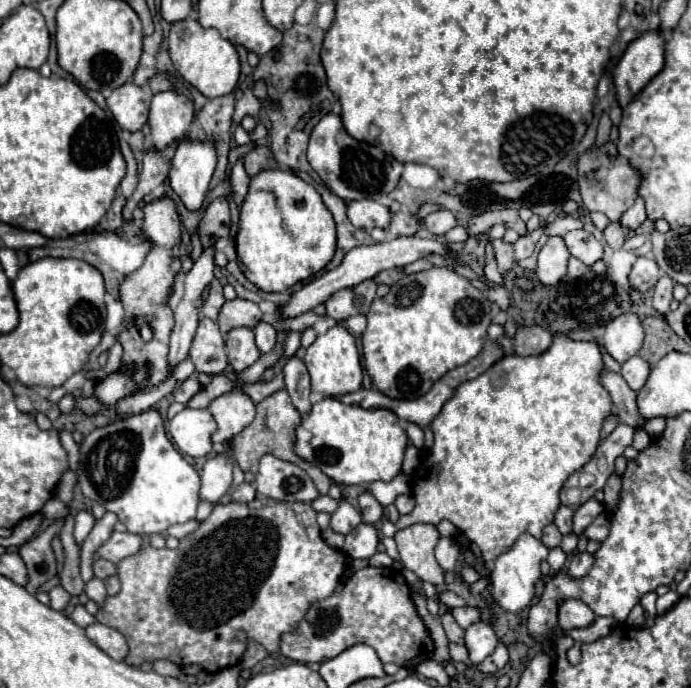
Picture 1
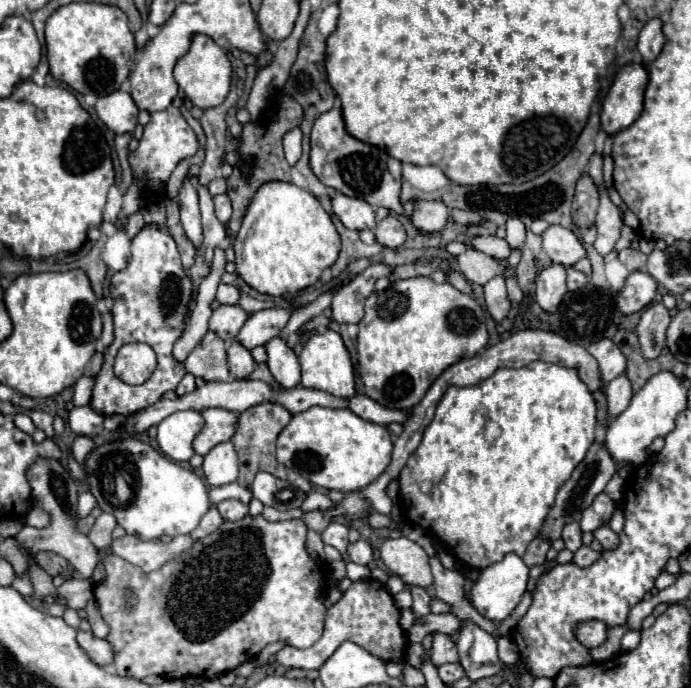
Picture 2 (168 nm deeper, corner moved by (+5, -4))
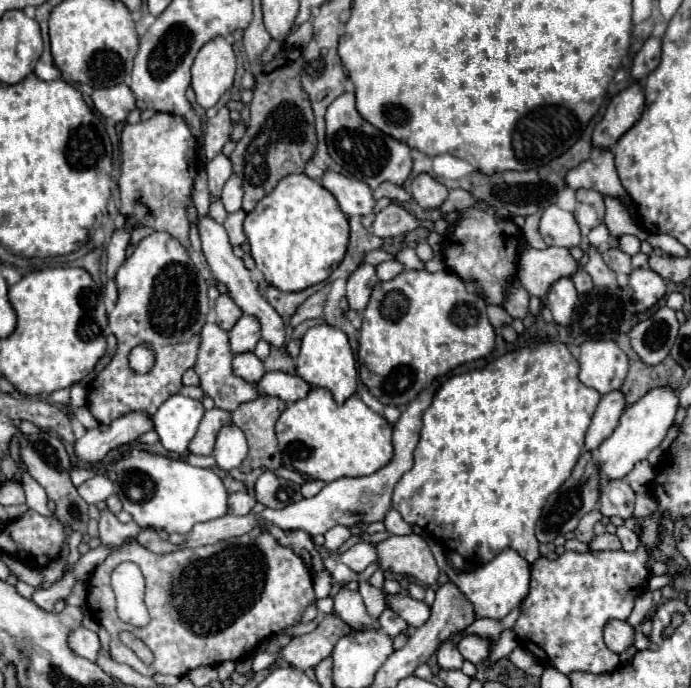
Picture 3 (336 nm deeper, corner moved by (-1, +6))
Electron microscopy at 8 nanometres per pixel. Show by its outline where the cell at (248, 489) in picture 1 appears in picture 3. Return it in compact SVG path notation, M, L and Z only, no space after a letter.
M234 492L228 496L228 514L244 516L256 506L256 498L246 492Z

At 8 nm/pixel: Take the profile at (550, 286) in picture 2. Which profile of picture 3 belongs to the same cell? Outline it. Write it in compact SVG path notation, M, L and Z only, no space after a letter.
M560 278L558 282L552 284L552 288L546 296L546 306L550 308L556 324L570 326L576 300L578 300L578 294L576 294L576 288L570 278Z

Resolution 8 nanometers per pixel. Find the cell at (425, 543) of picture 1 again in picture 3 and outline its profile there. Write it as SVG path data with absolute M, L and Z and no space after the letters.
M388 536L386 540L374 544L374 548L384 572L412 576L426 586L432 586L438 580L440 570L422 536Z

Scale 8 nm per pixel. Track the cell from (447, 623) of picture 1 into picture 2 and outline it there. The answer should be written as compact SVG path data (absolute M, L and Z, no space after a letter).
M442 632L434 634L432 640L432 662L434 666L446 664L446 662L458 662L458 650L456 650L456 642Z

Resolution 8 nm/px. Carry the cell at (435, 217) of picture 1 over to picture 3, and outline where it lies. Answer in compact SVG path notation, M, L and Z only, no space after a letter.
M418 174L412 180L412 198L422 208L438 208L448 196L448 188L434 180L430 174Z

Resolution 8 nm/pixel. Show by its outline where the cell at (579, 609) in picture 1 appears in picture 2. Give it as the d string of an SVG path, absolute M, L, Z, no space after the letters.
M600 620L578 622L574 634L580 640L580 644L584 644L586 648L594 648L606 640L606 624Z

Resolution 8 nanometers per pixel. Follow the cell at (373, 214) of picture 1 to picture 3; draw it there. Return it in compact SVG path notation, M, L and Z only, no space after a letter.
M324 172L322 186L334 194L340 208L348 216L364 216L374 208L370 186L338 172Z

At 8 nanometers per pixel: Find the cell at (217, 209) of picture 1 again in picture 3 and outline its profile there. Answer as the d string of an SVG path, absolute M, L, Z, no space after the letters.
M232 174L222 188L222 194L220 194L226 212L238 212L242 208L242 196L244 196L242 180L236 174Z

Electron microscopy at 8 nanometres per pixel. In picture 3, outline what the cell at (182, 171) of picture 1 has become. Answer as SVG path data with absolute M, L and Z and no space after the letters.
M206 216L206 218L202 218L202 222L198 226L198 232L200 232L200 240L202 240L202 250L204 250L206 262L208 262L210 270L212 270L212 274L216 276L216 280L222 282L228 288L230 298L238 304L238 308L242 310L242 314L254 316L260 322L262 338L268 344L272 344L272 346L284 346L286 340L288 340L286 338L286 330L284 330L284 322L282 322L282 318L278 318L278 312L268 304L268 300L258 292L258 282L252 278L252 270L248 270L244 266L242 258L234 256L232 244L228 240L228 234L226 234L224 226Z

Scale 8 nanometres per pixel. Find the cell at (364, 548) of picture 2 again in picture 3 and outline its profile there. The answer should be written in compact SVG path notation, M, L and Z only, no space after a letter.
M360 542L354 544L350 550L346 550L344 554L338 556L338 560L342 564L346 564L350 570L354 572L364 572L366 566L370 566L372 562L376 562L376 554L374 554L374 546L368 542Z

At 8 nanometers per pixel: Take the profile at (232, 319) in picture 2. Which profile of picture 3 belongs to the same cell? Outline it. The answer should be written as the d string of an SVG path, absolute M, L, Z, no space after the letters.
M220 294L214 302L214 312L216 312L216 324L222 330L232 330L234 322L238 322L238 318L242 316L242 310L238 310L238 306L234 306L234 302L230 302L228 294Z

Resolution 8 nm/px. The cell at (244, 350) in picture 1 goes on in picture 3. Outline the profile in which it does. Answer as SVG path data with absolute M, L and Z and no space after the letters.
M246 352L246 354L238 354L232 360L232 370L238 378L256 384L262 376L264 376L264 364L260 358L256 358L254 352Z

